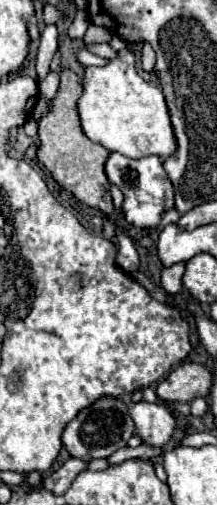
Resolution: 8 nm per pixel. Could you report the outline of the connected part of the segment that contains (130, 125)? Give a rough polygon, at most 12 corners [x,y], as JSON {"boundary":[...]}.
{"boundary":[[133,51],[85,67],[91,141],[131,159],[175,153],[163,91]]}

